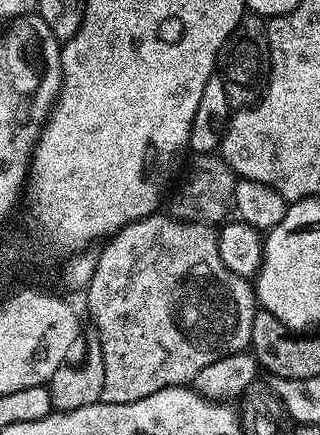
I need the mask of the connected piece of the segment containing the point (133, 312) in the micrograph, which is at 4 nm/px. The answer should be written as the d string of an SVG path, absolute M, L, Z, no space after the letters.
M163 212L150 214L136 222L123 226L106 239L103 251L98 251L95 260L95 271L91 282L85 288L87 294L87 310L95 321L97 341L103 353L105 364L105 388L101 388L101 399L109 404L129 404L133 400L141 400L145 396L153 396L161 388L169 386L181 386L194 383L197 372L201 368L209 368L221 356L226 354L238 354L246 351L251 344L253 332L253 316L257 309L255 292L252 283L246 278L237 276L237 272L229 272L219 255L219 236L210 225L195 222L180 222Z

